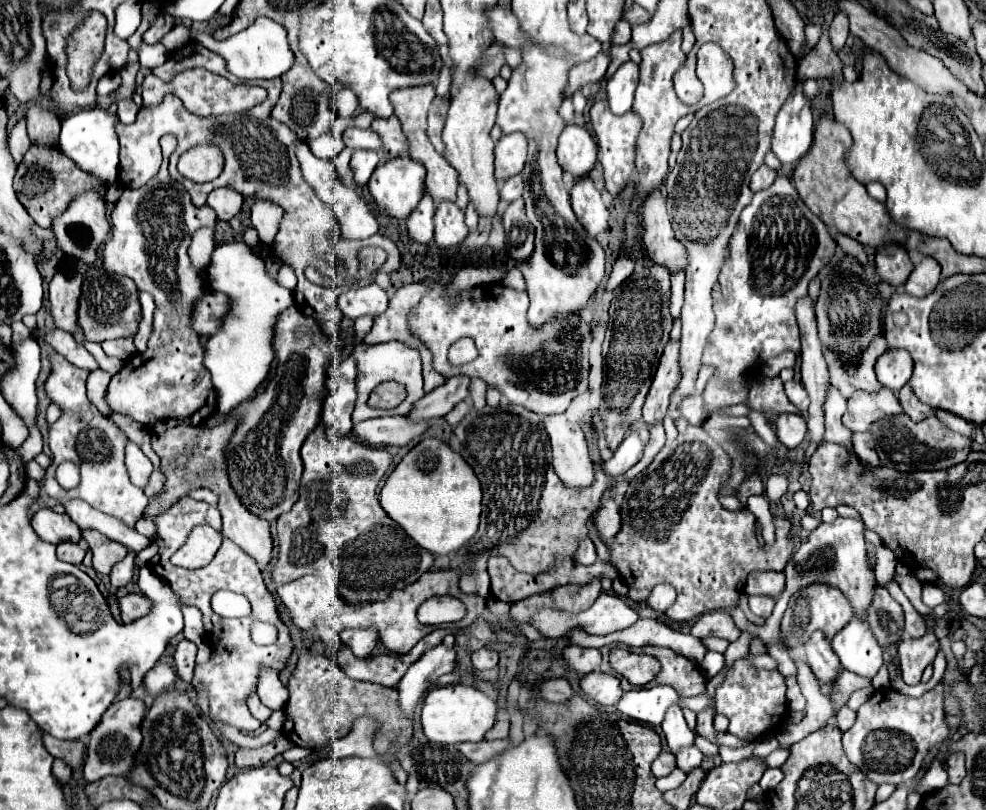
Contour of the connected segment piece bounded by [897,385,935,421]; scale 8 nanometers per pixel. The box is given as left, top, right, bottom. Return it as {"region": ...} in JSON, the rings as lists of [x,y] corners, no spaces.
{"region":[[[905,385],[905,387],[897,393],[897,397],[899,397],[901,405],[903,405],[903,411],[905,411],[913,421],[921,421],[921,419],[927,419],[929,415],[935,415],[935,409],[929,407],[929,405],[925,405],[925,403],[921,403],[921,401],[915,397],[915,393],[913,393],[913,389],[911,389],[909,385]]]}

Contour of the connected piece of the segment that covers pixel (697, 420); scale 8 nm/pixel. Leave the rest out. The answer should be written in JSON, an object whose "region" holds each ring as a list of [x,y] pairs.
{"region":[[[691,395],[679,403],[681,415],[691,423],[691,425],[701,425],[705,419],[705,409],[703,409],[703,397],[701,395]]]}

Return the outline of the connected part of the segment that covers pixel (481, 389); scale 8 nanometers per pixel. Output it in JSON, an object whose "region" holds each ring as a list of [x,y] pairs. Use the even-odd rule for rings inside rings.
{"region":[[[473,379],[473,389],[471,389],[469,393],[471,393],[471,401],[473,401],[475,409],[485,407],[485,393],[487,393],[487,385],[485,385],[485,381],[481,381],[481,379]]]}

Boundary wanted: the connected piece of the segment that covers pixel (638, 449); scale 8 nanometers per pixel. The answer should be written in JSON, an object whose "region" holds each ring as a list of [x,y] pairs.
{"region":[[[631,431],[621,447],[615,451],[615,455],[603,463],[603,469],[609,473],[609,475],[617,475],[617,473],[623,473],[627,471],[629,467],[633,467],[637,461],[641,461],[643,457],[643,451],[645,451],[645,445],[639,437],[639,431]]]}

